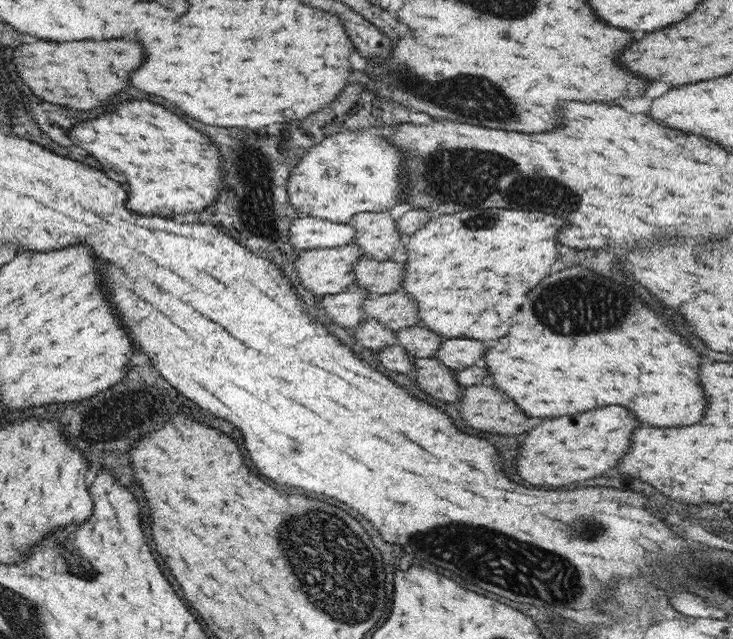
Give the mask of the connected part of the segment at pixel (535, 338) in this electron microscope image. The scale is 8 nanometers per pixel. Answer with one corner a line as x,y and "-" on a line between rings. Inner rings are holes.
575,266
575,268
567,268
567,270
551,274
551,280
549,280
549,276
543,278
535,286
535,292
531,290
523,298
523,302
513,308
513,312
515,312
517,318
521,316
521,320
515,322
515,328
511,328
503,336
503,340
491,340
491,344
485,344
487,346
485,364
487,364
487,370
489,370
491,378
495,380
493,386
499,388
501,392
505,392
527,416
531,416
531,418
541,418
541,416
551,418
551,416
577,414
577,412
585,412
585,410
593,410
593,408
617,404
617,406
625,406
627,410
631,410
639,418
639,422
661,426
661,428
689,426
689,424
695,424
695,422
701,420
701,416
705,412
705,406
707,406
707,400
705,400
703,388
699,386
699,354
691,348
689,342
685,344
685,336
675,330
675,324
671,324
671,328
669,328
669,318
665,318
659,312
653,312
647,306
647,302
643,302
643,298
637,296
625,284
619,284
619,282
613,282
609,278
603,278
603,276
599,276
599,274
595,274
595,272
587,270
587,268

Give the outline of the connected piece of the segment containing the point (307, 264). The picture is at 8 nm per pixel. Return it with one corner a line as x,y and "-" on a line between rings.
353,243
335,248
303,250
296,254
293,269
301,286
314,295
333,295
355,284
352,268
361,258
361,250

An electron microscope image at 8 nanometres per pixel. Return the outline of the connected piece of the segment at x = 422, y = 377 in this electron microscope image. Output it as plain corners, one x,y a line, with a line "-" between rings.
425,357
414,359
414,371
409,372
409,375
415,375
415,386
419,390
423,391
423,394
429,394
433,398
437,398
444,403
457,403
462,395
462,387
457,384
454,379
454,374
456,371
447,368
444,364
441,364
440,360
435,357

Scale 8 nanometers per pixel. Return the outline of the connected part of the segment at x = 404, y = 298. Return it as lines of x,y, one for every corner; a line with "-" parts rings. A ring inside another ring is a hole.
405,292
368,296
362,304
364,318
383,323
392,331
420,325
416,302

